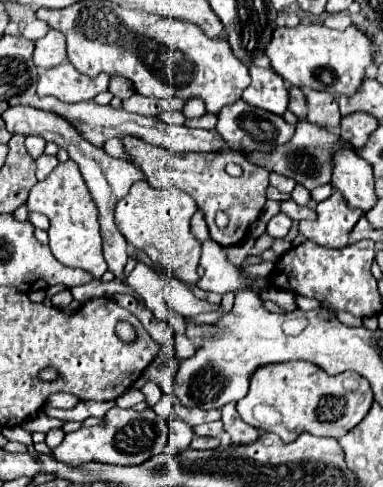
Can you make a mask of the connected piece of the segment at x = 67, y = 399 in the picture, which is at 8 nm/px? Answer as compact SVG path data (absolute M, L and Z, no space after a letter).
M64 392L52 394L46 400L46 406L52 406L52 408L74 408L76 404L78 404L78 398L72 394L64 394Z

